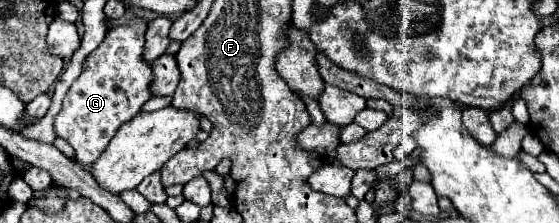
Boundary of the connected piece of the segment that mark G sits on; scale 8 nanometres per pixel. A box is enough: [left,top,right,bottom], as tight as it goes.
[55,19,151,165]

